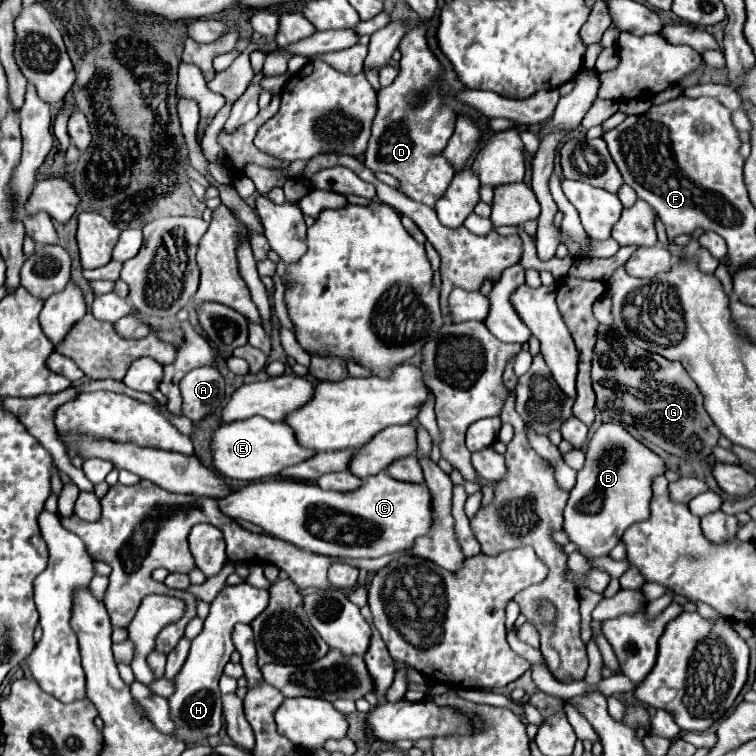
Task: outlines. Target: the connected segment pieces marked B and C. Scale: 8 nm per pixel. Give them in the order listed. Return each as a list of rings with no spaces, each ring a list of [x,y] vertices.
[[[602,424],[588,442],[584,468],[564,510],[564,532],[586,558],[606,556],[622,534],[650,514],[652,480],[666,474],[664,460],[628,434],[620,424]]]
[[[380,472],[368,476],[358,490],[332,492],[320,490],[312,482],[264,480],[232,492],[218,500],[220,512],[234,520],[248,520],[262,526],[268,534],[298,548],[328,556],[378,558],[408,550],[416,538],[426,536],[434,522],[432,494],[424,482],[400,482]]]

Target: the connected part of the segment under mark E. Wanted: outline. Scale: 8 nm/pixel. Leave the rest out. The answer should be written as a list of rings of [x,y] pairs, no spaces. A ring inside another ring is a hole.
[[[252,416],[248,420],[218,426],[210,440],[210,452],[212,452],[212,466],[220,474],[224,474],[226,478],[246,482],[276,476],[282,468],[308,460],[308,456],[314,454],[312,450],[304,450],[296,444],[294,432],[284,422],[270,422],[262,416]]]

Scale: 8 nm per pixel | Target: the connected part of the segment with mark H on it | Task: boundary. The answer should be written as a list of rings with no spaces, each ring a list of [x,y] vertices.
[[[246,582],[238,586],[224,586],[214,602],[210,604],[210,614],[204,620],[202,632],[192,640],[190,654],[182,666],[182,670],[174,678],[174,694],[170,694],[168,706],[170,706],[170,718],[176,726],[174,738],[184,742],[186,746],[202,744],[208,736],[216,736],[222,728],[222,702],[220,702],[220,690],[218,690],[218,678],[222,676],[222,668],[230,660],[230,654],[234,652],[232,644],[232,628],[234,624],[250,624],[256,616],[264,612],[268,606],[268,590],[254,588]]]

